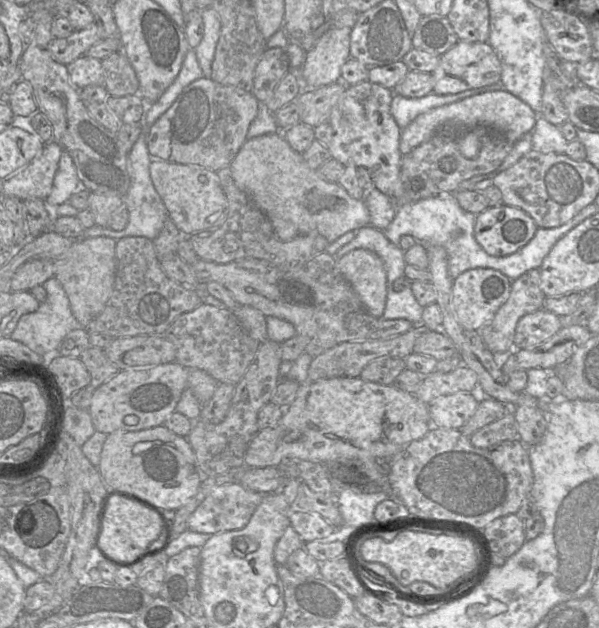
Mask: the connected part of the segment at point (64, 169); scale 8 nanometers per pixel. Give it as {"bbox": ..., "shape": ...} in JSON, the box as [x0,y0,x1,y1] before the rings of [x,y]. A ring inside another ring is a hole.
{"bbox":[45,151,81,208],"shape":[[[63,151],[57,172],[54,176],[53,187],[45,199],[49,208],[55,208],[67,200],[81,187],[75,165],[70,155]]]}

